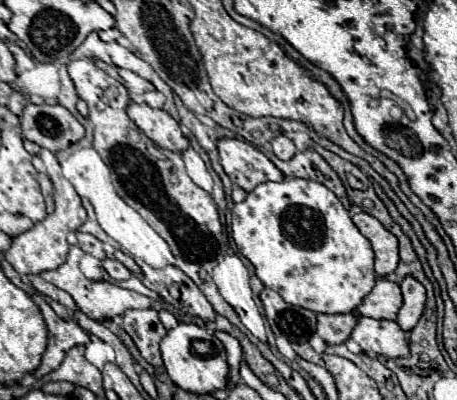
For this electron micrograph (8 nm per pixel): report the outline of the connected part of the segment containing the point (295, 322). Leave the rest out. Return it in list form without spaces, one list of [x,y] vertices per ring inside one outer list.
[[[264,288],[260,292],[266,320],[276,336],[286,336],[290,342],[308,340],[316,332],[316,314],[306,308],[286,304],[278,292]]]

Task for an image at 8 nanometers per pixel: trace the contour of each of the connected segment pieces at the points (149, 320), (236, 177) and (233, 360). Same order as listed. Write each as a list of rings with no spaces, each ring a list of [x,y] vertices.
[[[154,308],[126,310],[122,318],[124,318],[122,328],[130,334],[144,360],[160,368],[162,366],[160,340],[166,336],[166,330],[158,318],[158,312]]]
[[[220,138],[216,146],[224,172],[242,190],[250,192],[262,182],[284,180],[282,172],[252,144],[238,138]]]
[[[216,332],[216,338],[226,348],[226,360],[228,360],[228,374],[240,374],[240,360],[242,360],[242,348],[236,338],[232,338],[226,332]]]

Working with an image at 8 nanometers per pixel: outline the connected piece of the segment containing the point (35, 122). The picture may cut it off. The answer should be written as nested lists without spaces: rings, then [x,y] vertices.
[[[28,104],[20,122],[22,136],[50,152],[64,150],[84,136],[84,126],[60,104]]]

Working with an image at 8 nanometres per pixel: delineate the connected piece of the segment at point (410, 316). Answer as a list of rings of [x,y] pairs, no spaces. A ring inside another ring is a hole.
[[[406,276],[404,282],[400,284],[402,288],[402,296],[404,296],[404,302],[402,302],[402,308],[398,310],[398,326],[404,330],[404,332],[410,332],[420,316],[422,316],[422,310],[424,310],[424,302],[426,302],[426,290],[422,288],[422,284],[418,280],[414,280],[412,276]]]

